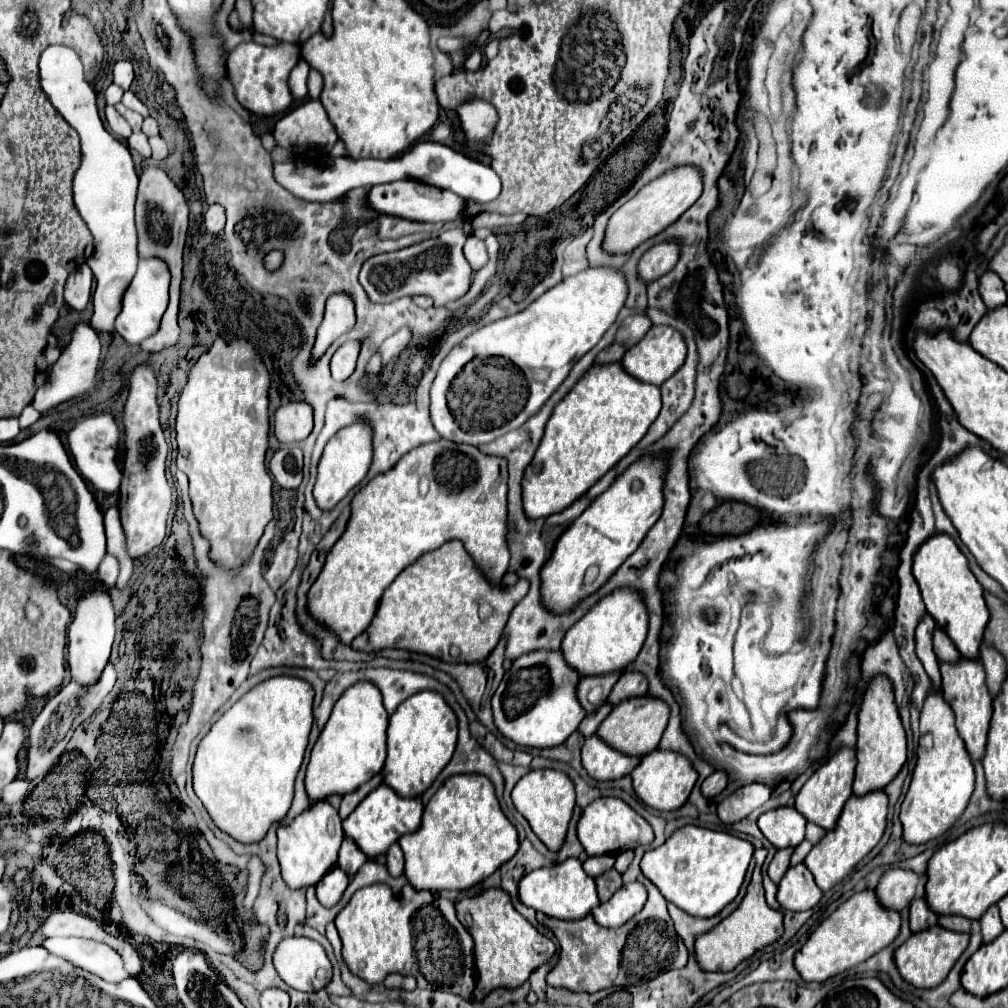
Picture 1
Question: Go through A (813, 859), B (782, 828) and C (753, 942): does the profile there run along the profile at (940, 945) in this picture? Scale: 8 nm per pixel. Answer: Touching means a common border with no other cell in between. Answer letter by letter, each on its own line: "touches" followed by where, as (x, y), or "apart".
A: apart
B: apart
C: apart

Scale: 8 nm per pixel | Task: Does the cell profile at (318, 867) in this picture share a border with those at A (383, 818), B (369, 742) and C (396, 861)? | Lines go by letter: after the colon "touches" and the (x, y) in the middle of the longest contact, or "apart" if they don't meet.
A: touches (343, 828)
B: touches (317, 800)
C: apart

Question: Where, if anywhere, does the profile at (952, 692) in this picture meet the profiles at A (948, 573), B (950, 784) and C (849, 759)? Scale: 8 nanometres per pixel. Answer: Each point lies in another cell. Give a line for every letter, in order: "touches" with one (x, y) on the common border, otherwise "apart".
A: touches (971, 659)
B: touches (956, 728)
C: apart

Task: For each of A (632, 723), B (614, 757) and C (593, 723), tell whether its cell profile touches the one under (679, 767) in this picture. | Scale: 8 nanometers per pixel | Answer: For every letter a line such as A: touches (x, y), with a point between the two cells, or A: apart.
A: touches (649, 751)
B: touches (636, 765)
C: apart

